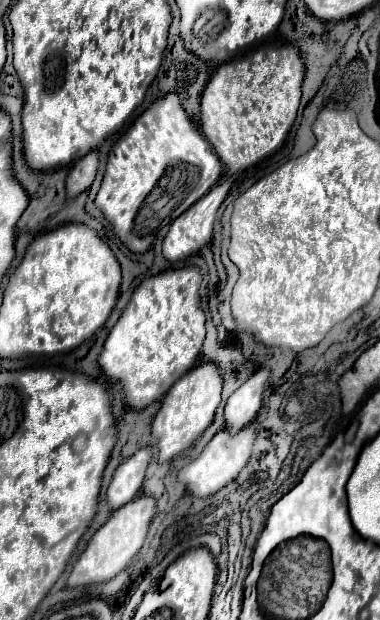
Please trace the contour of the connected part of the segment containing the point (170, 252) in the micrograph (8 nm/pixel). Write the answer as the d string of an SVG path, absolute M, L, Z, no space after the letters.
M221 181L205 197L201 197L195 205L191 205L183 215L179 215L173 221L163 241L163 255L167 261L181 261L189 255L195 255L201 247L211 243L215 215L221 203L225 201L229 189L231 183Z

